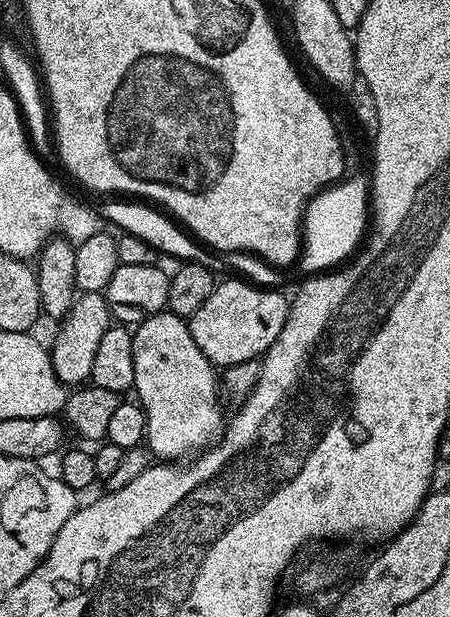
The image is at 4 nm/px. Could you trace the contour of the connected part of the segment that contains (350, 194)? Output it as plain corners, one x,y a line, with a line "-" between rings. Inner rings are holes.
364,174
346,175
341,181
319,191
308,202
303,214
301,227
300,255
297,259
297,268
305,276
314,276
326,273
348,261
359,248
369,226
370,177

